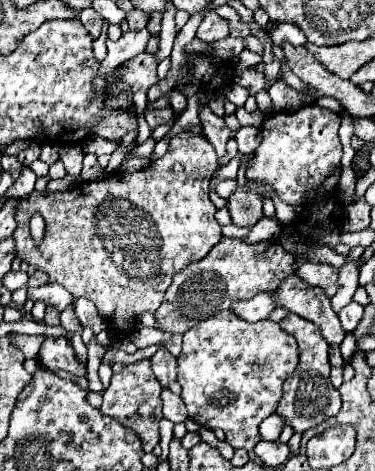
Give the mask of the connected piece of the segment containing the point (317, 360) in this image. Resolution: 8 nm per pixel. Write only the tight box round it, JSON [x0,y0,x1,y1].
[277,313,341,433]

